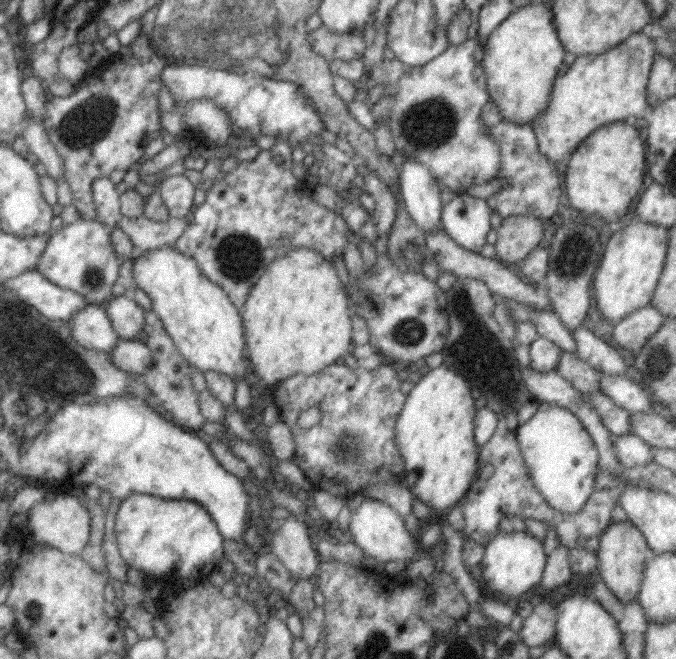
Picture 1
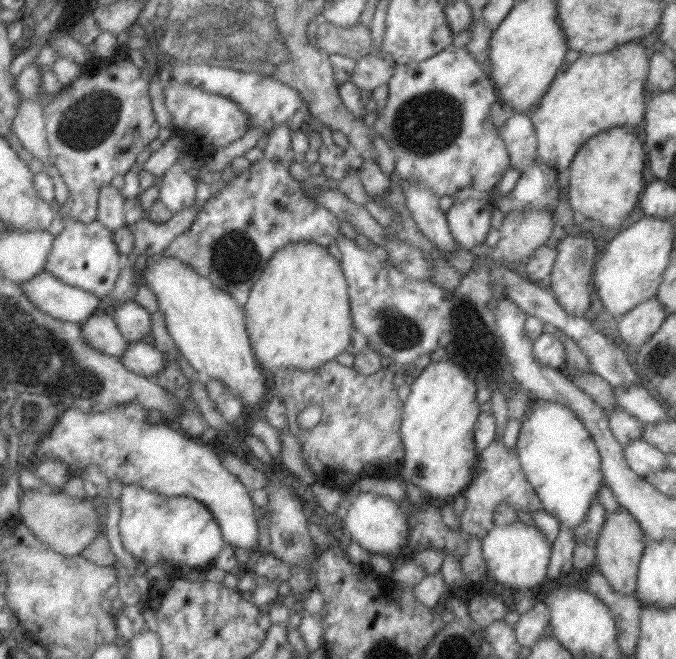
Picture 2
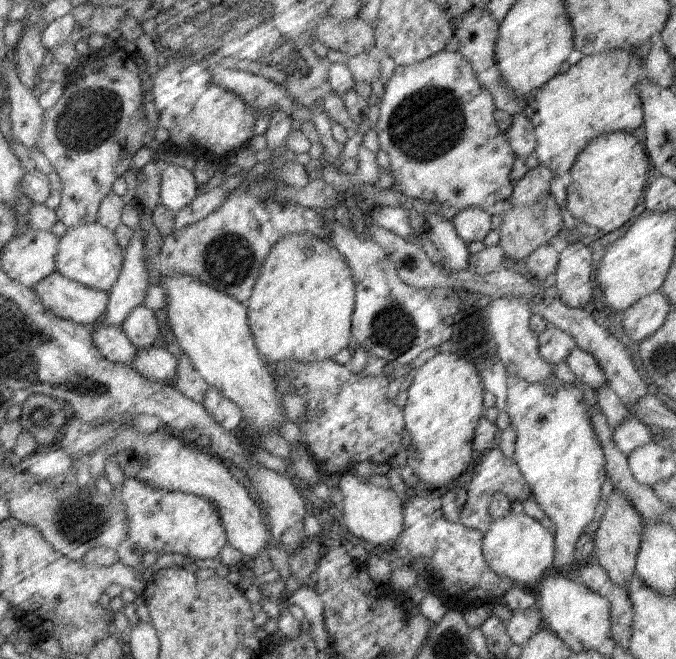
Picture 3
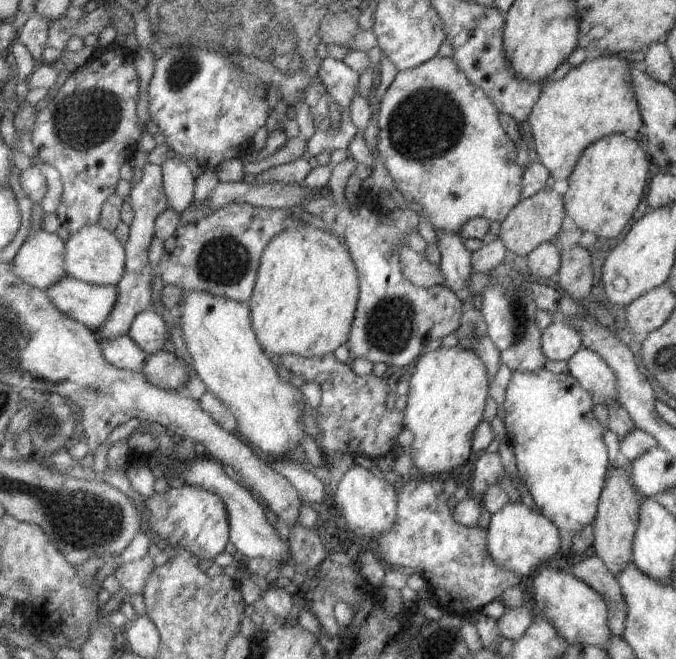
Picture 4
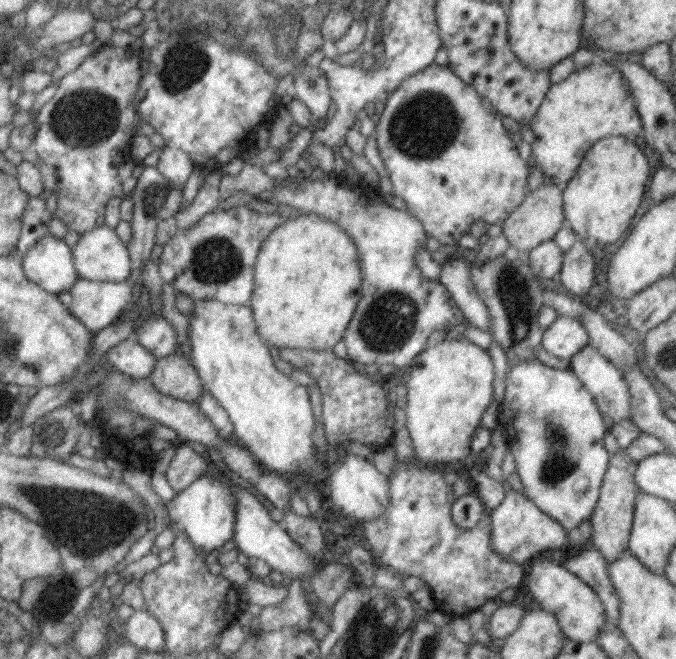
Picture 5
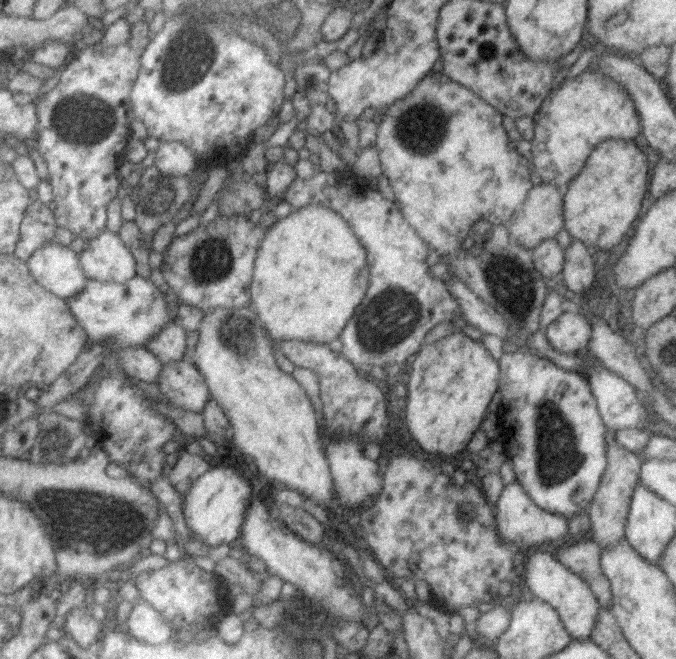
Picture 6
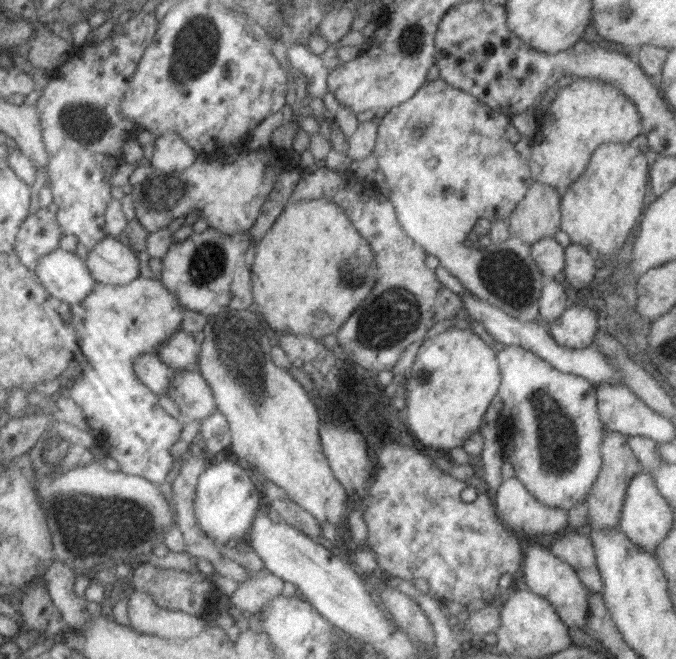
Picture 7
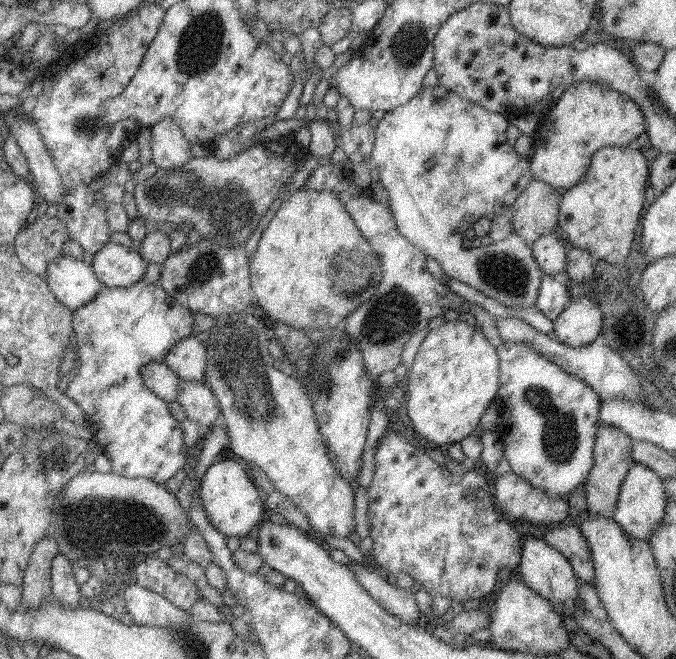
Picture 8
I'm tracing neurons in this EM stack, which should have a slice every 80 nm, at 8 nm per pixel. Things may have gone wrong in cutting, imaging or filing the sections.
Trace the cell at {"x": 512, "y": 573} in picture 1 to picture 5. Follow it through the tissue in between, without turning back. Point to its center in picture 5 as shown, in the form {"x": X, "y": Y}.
{"x": 519, "y": 531}

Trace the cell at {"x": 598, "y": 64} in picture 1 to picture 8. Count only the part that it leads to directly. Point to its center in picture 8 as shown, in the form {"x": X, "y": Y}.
{"x": 587, "y": 116}

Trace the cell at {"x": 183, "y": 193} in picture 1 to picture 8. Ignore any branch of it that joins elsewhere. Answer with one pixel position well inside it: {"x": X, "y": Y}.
{"x": 169, "y": 150}

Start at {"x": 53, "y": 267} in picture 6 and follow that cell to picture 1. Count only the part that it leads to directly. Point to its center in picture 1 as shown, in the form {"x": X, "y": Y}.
{"x": 3, "y": 256}

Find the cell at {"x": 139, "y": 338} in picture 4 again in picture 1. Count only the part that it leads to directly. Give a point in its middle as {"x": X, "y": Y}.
{"x": 127, "y": 319}

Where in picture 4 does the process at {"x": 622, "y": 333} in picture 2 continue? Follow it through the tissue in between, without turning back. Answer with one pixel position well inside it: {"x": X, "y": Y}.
{"x": 645, "y": 314}

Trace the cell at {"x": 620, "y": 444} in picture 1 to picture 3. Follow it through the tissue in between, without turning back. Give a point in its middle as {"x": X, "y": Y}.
{"x": 648, "y": 464}

